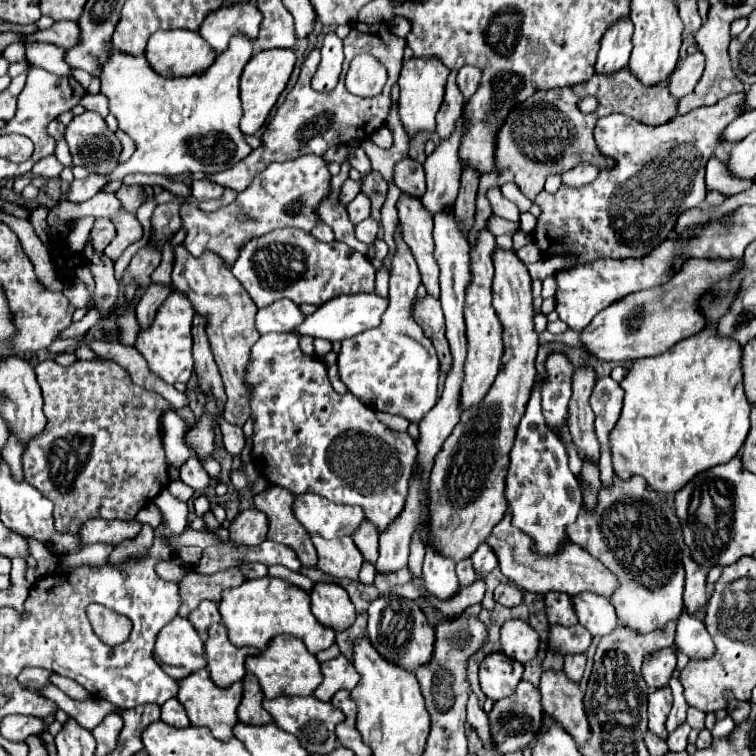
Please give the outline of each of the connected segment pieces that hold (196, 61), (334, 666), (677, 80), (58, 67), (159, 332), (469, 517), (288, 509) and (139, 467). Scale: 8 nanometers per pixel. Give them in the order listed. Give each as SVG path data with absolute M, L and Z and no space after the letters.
M171 29L149 37L145 59L165 77L187 77L205 71L215 61L215 51L197 31Z
M339 655L335 659L323 661L321 663L321 675L323 675L323 681L313 693L321 701L331 701L331 697L339 689L351 691L357 685L357 681L359 681L353 663L345 655Z
M693 53L693 55L687 55L685 59L681 59L669 79L671 97L681 99L681 97L689 95L695 89L697 81L701 79L703 67L705 67L705 57L701 57L701 53Z
M27 43L25 49L27 49L25 55L29 65L41 67L57 77L71 75L71 69L61 61L61 57L53 55L53 43Z
M171 293L157 311L151 327L137 335L135 349L145 357L149 371L169 385L187 383L189 373L193 373L191 325L193 325L193 307L189 305L189 301L185 301L185 297L177 297L177 293Z
M495 249L493 265L493 309L503 325L505 345L501 373L497 375L497 383L493 383L493 389L489 389L485 401L461 413L461 421L437 453L429 477L429 545L455 563L469 559L485 541L489 529L493 529L493 525L497 525L507 511L503 481L509 465L509 449L513 447L513 437L525 413L525 405L537 375L535 357L539 337L533 331L535 309L529 271L513 251L503 249Z
M269 487L257 493L253 497L253 503L255 509L265 513L269 519L267 539L291 547L297 553L303 567L315 567L317 565L315 545L309 533L301 529L301 523L293 513L295 495L283 487Z
M43 361L35 367L35 375L37 375L37 383L41 385L43 391L43 411L47 417L47 429L43 431L41 437L33 439L25 453L23 453L23 471L25 471L25 481L29 485L33 485L35 489L39 489L49 501L53 501L55 505L55 529L59 533L77 533L81 529L81 525L87 519L93 517L103 517L103 519L135 519L137 511L141 507L145 507L149 501L153 501L161 489L167 487L169 483L169 475L167 475L167 459L165 459L165 451L163 451L163 441L161 441L161 417L167 409L171 409L171 405L159 397L153 391L145 391L137 385L133 385L133 381L129 381L129 375L117 367L113 361L77 361L71 367L61 367L55 361Z

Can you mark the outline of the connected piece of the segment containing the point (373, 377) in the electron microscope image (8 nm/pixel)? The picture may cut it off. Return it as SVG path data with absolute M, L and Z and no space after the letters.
M399 223L395 227L393 239L395 255L391 259L389 271L389 309L385 311L385 317L379 327L343 341L337 367L341 381L369 409L403 415L409 421L417 423L437 401L439 361L431 341L425 337L423 329L411 319L409 313L415 299L415 291L421 285L421 273L417 269L409 245L403 241Z

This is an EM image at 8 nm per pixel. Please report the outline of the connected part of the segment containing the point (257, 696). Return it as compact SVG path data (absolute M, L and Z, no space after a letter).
M247 673L243 677L243 699L241 705L237 709L237 717L241 723L247 725L265 725L271 723L271 715L261 707L263 701L263 693L261 687L257 683L257 677L253 673Z

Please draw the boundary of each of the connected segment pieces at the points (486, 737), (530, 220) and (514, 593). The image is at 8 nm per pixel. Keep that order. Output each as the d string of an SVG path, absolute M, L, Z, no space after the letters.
M469 691L469 699L467 699L467 723L479 733L485 749L493 749L491 743L491 733L489 733L489 721L487 721L487 713L479 707L477 703L477 695L473 691Z
M530 212L520 214L520 229L532 235L537 224L537 218L534 217Z
M499 585L495 589L495 601L505 607L515 607L521 603L521 589L515 585Z

